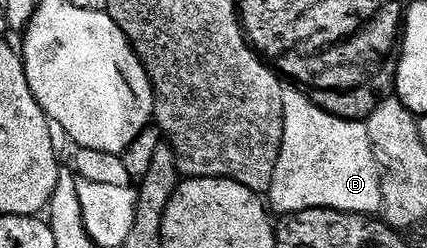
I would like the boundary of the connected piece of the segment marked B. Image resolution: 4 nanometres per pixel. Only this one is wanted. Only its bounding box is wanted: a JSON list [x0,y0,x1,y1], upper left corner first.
[267,95,384,218]

